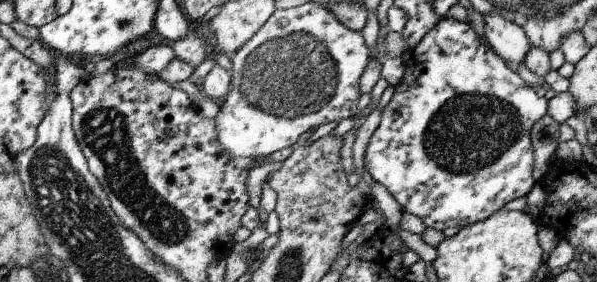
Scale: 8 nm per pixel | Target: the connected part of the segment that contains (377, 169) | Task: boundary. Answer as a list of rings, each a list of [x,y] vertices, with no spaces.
[[[443,16],[423,37],[414,48],[403,59],[404,74],[400,84],[394,87],[392,99],[384,106],[379,126],[372,134],[364,155],[364,167],[376,182],[380,182],[386,190],[394,196],[400,204],[402,212],[415,214],[424,222],[428,229],[439,231],[446,230],[450,226],[465,227],[479,220],[488,218],[491,214],[498,212],[508,202],[512,202],[520,196],[527,194],[536,184],[533,177],[534,170],[534,147],[531,141],[531,130],[538,119],[541,119],[548,110],[549,97],[526,82],[516,73],[514,67],[506,64],[490,45],[480,39],[481,36],[468,24]]]

